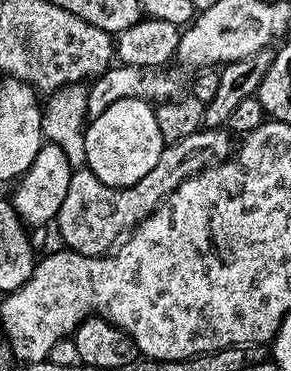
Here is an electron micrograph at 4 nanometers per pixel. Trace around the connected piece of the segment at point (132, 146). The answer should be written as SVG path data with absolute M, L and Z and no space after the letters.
M124 98L94 116L85 127L84 160L96 177L112 188L137 184L154 168L166 143L160 134L155 107L146 100Z

